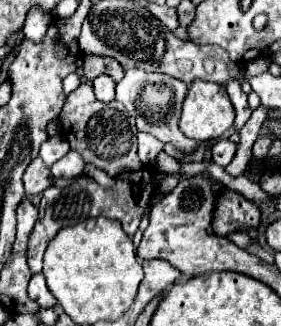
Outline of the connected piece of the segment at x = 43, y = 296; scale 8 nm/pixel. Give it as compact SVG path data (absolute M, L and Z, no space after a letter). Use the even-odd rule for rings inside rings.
M42 273L32 275L30 285L28 285L28 295L30 295L40 307L56 307L56 299L54 299L54 295L50 293L50 289L48 289Z

